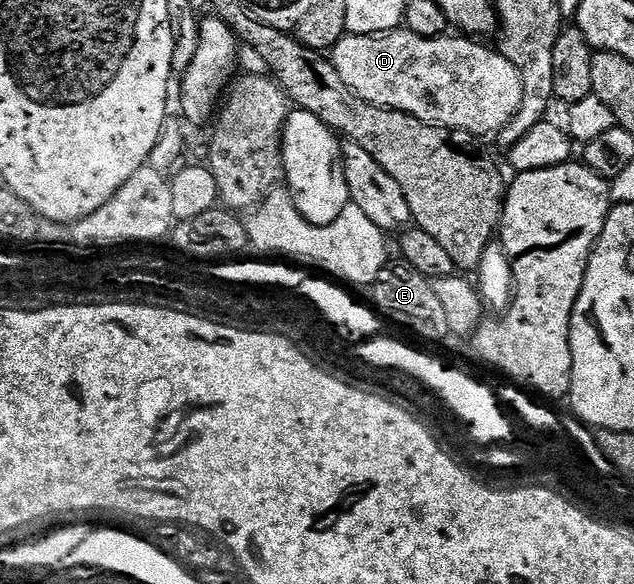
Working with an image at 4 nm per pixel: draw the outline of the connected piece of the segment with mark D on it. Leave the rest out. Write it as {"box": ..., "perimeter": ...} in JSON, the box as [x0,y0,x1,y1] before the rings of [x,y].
{"box":[330,27,522,138],"perimeter":[[[407,27],[377,36],[345,35],[330,50],[330,60],[342,77],[342,83],[346,83],[346,87],[350,87],[350,91],[354,91],[366,103],[411,113],[414,119],[422,123],[466,133],[473,138],[484,137],[487,133],[499,134],[500,130],[508,126],[510,119],[514,119],[518,107],[522,107],[522,77],[514,65],[495,48],[487,49],[479,40],[463,35],[448,36],[420,37]]]}

